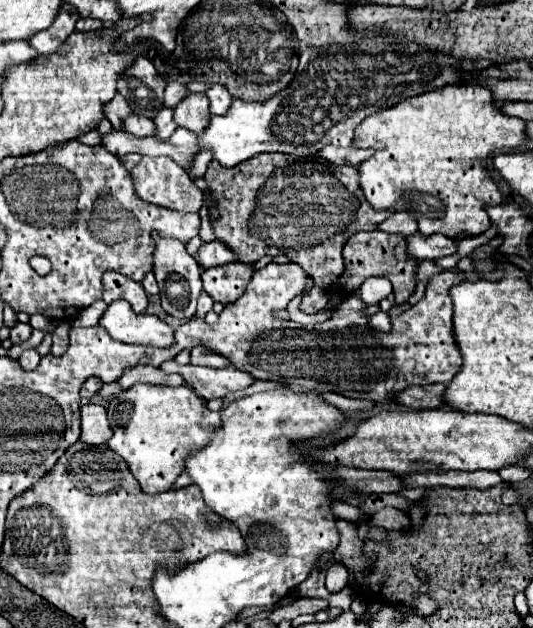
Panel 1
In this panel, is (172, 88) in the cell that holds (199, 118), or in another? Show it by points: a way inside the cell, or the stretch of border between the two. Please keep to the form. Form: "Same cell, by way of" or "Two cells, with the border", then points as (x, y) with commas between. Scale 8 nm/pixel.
Two cells, with the border (174, 108), (175, 106), (179, 105), (179, 102), (182, 102), (185, 98), (188, 98), (190, 93)

